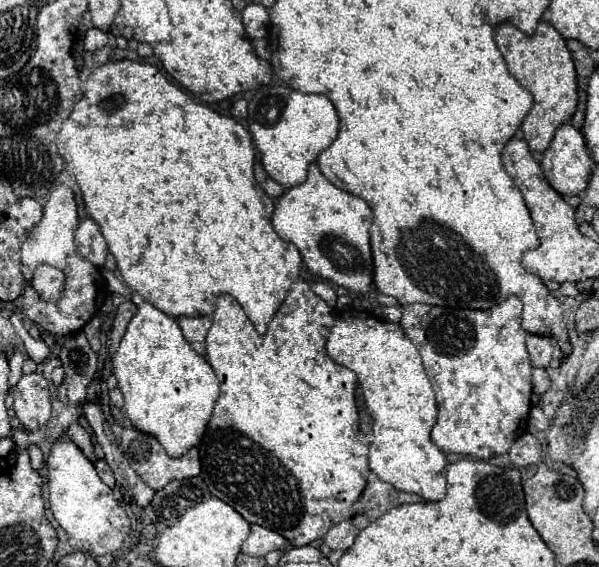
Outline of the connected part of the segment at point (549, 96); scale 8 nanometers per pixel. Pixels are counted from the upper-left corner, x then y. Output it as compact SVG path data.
M540 20L538 30L532 36L516 30L512 22L502 22L496 30L494 42L502 52L512 76L532 92L536 102L522 122L524 138L530 150L546 150L556 128L574 114L574 108L578 104L577 75L574 72L572 54L566 48L566 40L554 26Z

